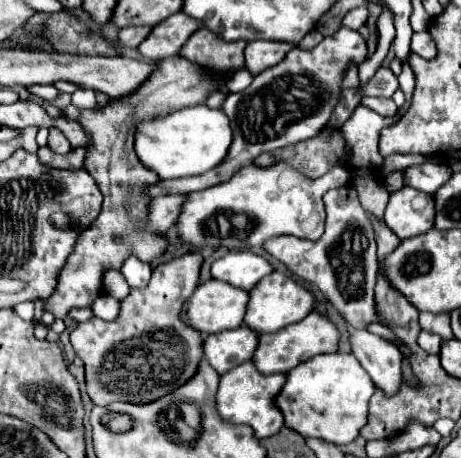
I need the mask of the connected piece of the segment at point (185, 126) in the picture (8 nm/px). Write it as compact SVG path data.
M193 106L141 120L135 128L135 152L145 168L153 170L161 180L197 176L215 168L227 154L231 142L229 118L221 110Z

